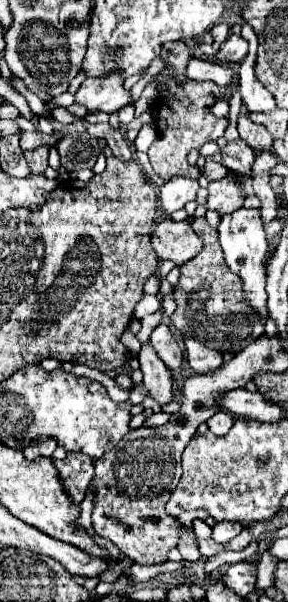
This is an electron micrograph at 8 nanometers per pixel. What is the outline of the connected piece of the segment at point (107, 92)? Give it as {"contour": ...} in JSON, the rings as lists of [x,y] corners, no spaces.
{"contour":[[[110,73],[100,79],[88,77],[76,93],[76,103],[84,103],[88,113],[116,113],[120,107],[134,103],[134,97],[124,89],[124,79],[118,73]]]}

